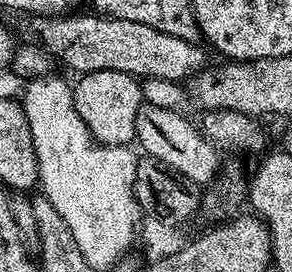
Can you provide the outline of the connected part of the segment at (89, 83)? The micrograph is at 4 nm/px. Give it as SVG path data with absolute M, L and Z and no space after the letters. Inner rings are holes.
M97 70L78 77L74 81L75 109L81 114L92 138L98 144L118 148L130 145L135 140L137 114L143 107L143 85L138 79L117 70Z

